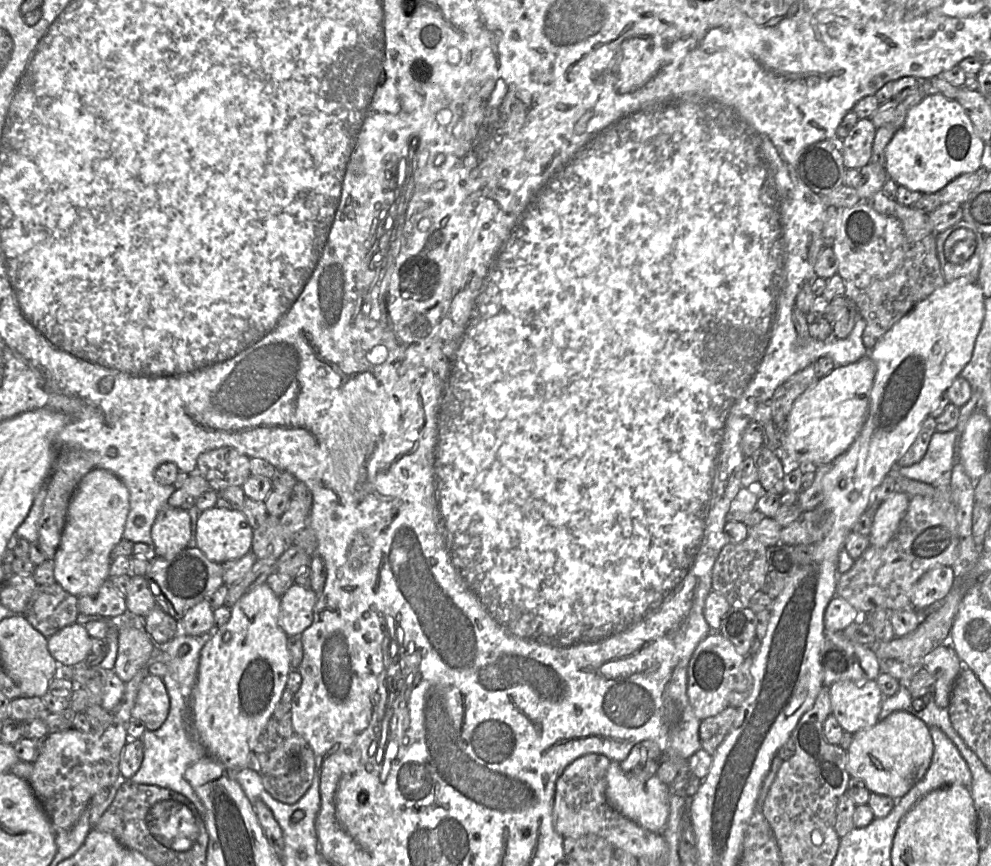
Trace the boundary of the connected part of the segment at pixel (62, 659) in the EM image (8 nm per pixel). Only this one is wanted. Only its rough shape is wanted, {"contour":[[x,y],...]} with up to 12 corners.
{"contour":[[73,623],[48,638],[60,668],[84,664],[91,653],[85,624]]}

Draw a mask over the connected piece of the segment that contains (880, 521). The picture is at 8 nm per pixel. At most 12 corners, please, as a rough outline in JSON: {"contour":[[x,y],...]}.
{"contour":[[895,491],[876,506],[869,543],[884,547],[910,496]]}

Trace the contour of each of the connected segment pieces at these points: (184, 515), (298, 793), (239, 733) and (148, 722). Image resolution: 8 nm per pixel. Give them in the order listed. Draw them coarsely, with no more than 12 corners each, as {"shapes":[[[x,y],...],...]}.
{"shapes":[[[164,506],[151,527],[157,557],[191,538],[188,510]],[[298,734],[268,750],[265,790],[293,804],[310,788],[315,757]],[[244,594],[203,646],[192,720],[248,766],[287,677],[281,597]],[[162,678],[143,679],[131,715],[159,729],[170,711]]]}

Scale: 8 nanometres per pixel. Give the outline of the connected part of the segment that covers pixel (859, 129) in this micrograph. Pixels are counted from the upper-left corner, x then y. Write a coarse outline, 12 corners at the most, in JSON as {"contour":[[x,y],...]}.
{"contour":[[857,120],[843,139],[846,169],[870,162],[876,129]]}

